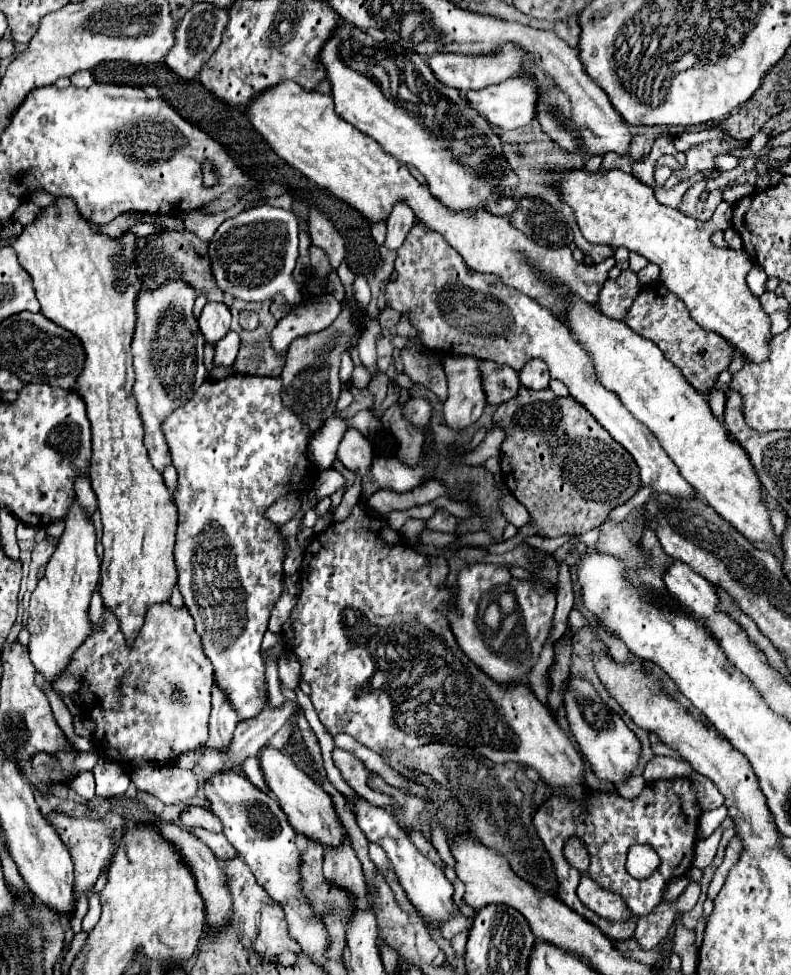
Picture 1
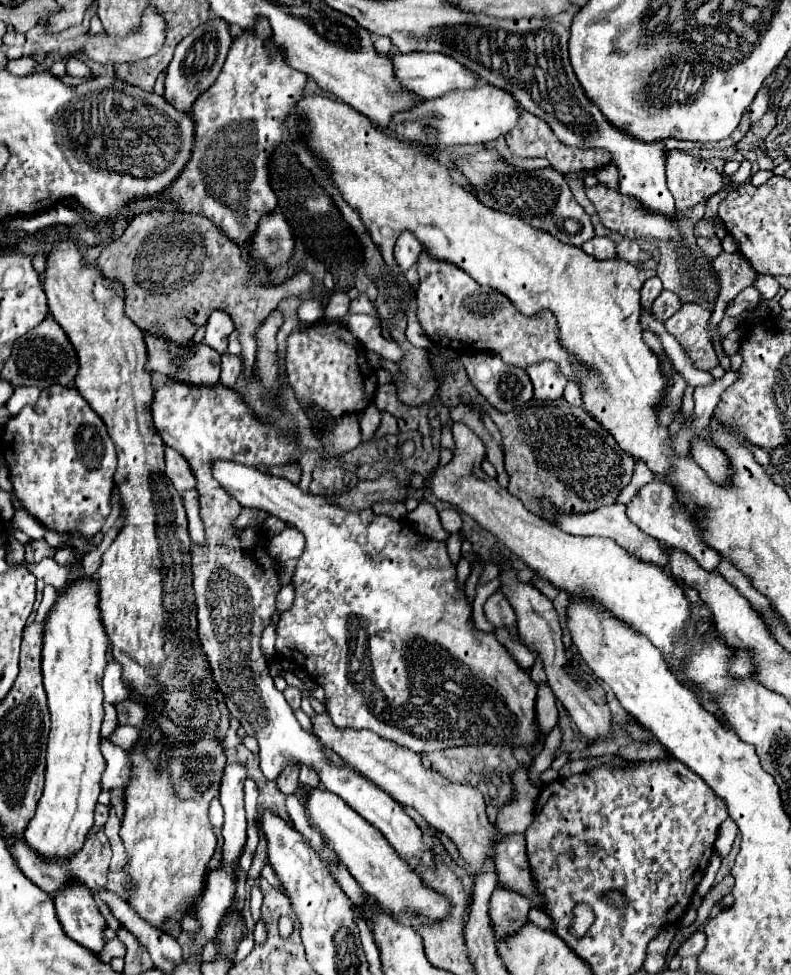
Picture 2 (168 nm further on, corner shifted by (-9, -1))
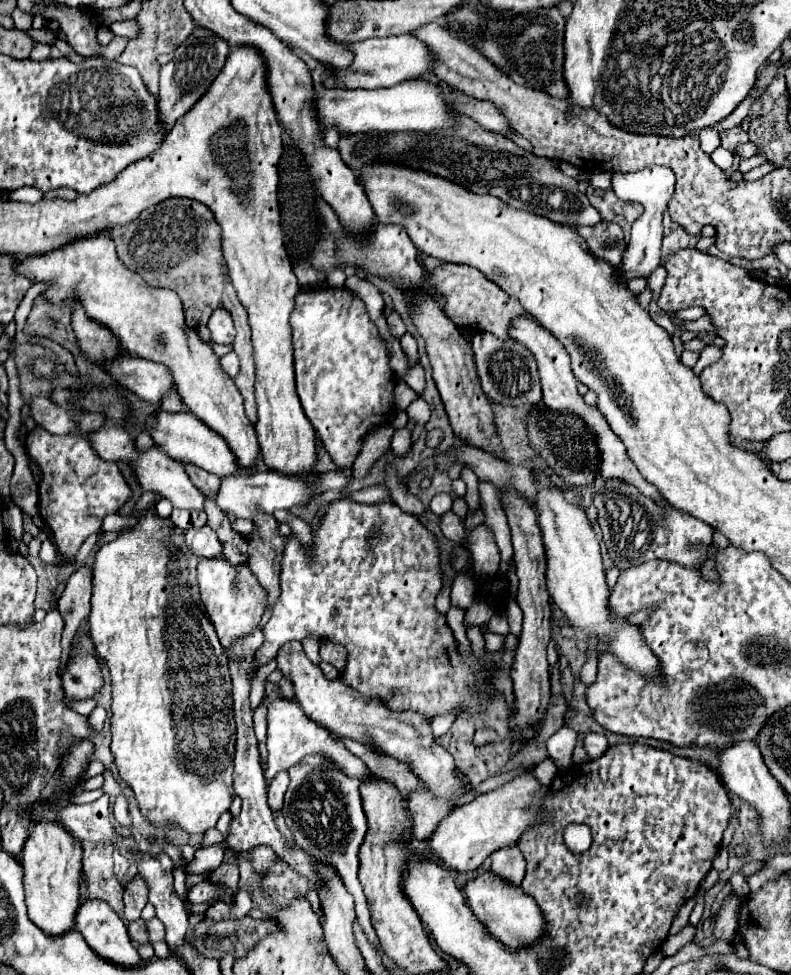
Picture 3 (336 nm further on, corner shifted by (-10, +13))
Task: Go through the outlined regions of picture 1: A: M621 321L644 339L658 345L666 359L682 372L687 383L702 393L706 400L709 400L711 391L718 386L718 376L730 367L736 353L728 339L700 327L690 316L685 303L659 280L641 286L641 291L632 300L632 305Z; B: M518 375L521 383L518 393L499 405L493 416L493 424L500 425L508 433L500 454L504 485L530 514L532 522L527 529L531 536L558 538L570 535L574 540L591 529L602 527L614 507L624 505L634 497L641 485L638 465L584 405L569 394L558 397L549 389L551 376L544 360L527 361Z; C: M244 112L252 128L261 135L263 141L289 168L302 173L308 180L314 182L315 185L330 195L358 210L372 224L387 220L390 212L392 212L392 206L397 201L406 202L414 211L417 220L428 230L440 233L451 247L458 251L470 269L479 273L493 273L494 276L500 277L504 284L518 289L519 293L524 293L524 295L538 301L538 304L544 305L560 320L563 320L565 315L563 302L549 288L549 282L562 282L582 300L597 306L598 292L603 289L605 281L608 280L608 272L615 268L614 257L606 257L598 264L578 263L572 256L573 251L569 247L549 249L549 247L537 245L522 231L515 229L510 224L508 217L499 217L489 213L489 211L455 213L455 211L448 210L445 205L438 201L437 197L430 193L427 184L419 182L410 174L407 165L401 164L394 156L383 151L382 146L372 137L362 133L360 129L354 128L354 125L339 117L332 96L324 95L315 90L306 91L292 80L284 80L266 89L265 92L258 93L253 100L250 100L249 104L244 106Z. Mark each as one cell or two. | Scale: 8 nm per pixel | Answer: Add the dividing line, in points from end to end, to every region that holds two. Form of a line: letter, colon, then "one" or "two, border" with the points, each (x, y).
A: one
B: two, border (521, 386), (533, 389), (548, 388)
C: one

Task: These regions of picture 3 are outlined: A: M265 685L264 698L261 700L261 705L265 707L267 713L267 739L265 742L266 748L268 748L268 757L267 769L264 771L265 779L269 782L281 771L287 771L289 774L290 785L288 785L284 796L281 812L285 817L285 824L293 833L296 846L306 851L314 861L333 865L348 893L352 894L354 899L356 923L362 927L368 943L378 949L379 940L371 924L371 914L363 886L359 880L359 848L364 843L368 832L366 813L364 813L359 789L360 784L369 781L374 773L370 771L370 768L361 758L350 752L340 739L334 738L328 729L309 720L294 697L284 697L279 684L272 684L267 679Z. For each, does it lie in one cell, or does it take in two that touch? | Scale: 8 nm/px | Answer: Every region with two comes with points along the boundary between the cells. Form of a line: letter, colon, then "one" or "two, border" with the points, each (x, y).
A: two, border (286, 770), (309, 753), (317, 753), (360, 783)

